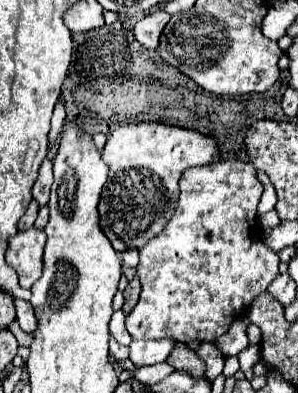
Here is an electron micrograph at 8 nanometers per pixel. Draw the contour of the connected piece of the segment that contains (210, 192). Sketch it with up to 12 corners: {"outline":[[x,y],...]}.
{"outline":[[250,162],[188,168],[132,340],[214,338],[279,273]]}

